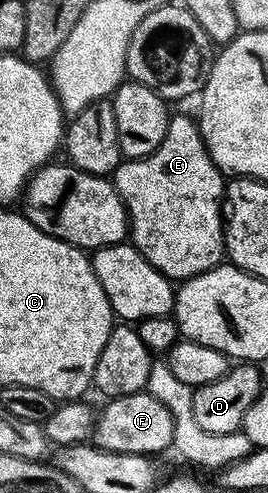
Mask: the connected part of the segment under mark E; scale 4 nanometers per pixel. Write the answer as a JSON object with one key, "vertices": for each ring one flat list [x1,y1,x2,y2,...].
{"vertices":[[175,113,160,148,143,158,123,161,112,181,130,216,128,234,133,246,163,276,194,278,223,261,227,179,212,160,195,119]]}

